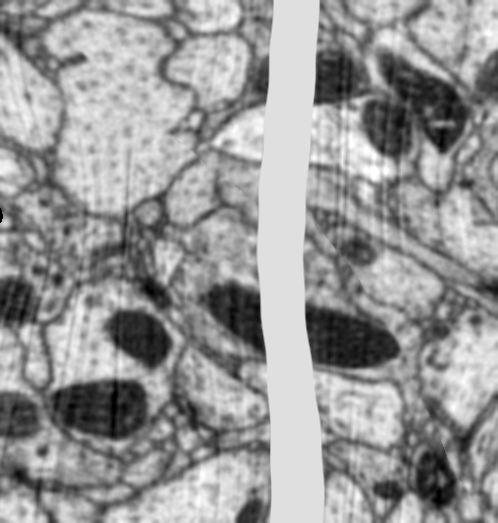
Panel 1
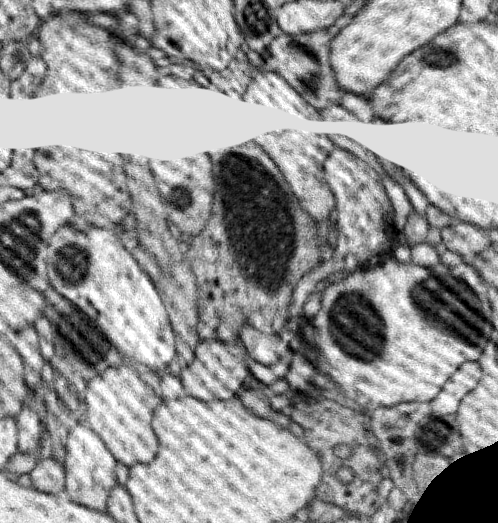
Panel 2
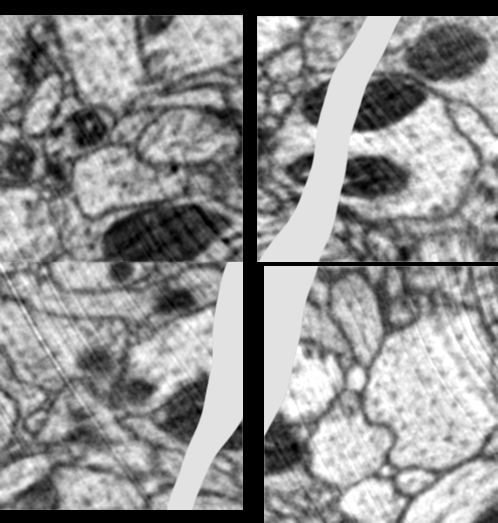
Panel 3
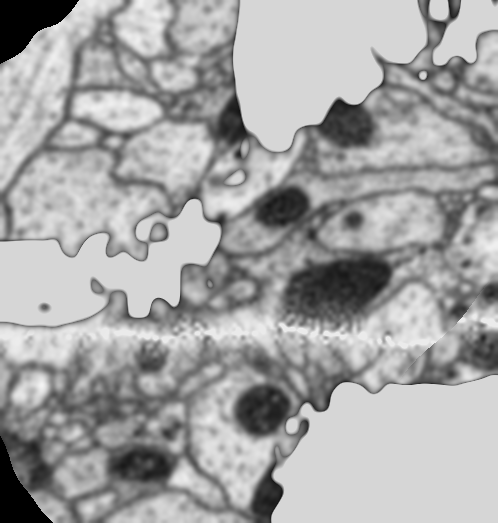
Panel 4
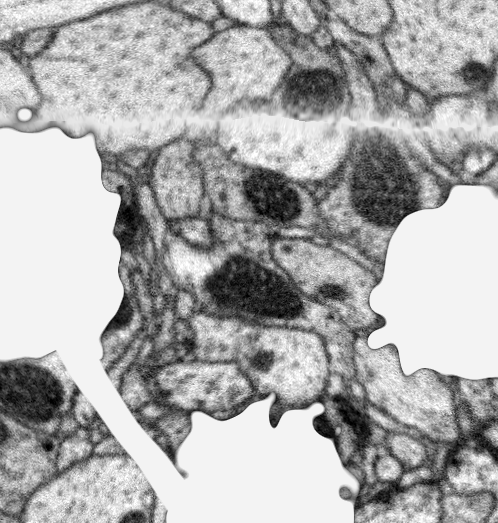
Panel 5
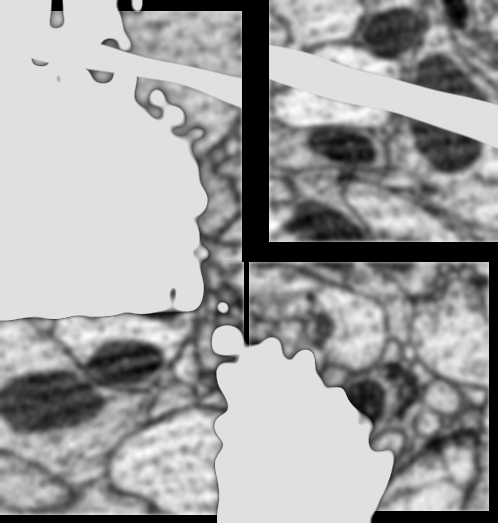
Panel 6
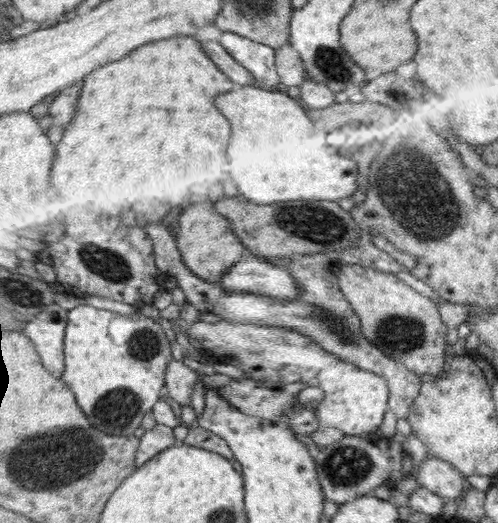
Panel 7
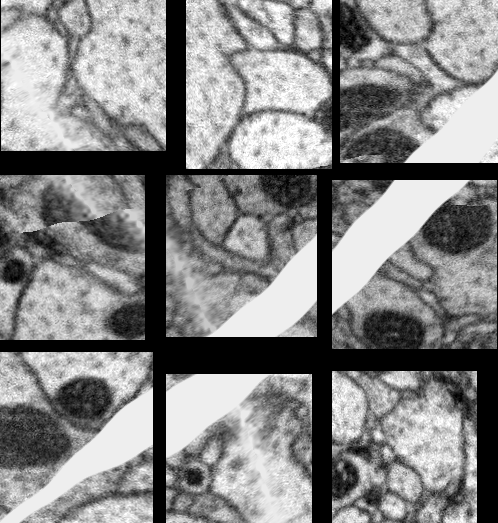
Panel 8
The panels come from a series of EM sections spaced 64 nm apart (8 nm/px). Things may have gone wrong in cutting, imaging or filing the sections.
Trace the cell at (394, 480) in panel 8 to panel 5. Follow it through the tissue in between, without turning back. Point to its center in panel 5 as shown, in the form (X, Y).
(412, 453)

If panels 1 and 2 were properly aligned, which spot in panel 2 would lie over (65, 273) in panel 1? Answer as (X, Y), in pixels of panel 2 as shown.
(378, 426)

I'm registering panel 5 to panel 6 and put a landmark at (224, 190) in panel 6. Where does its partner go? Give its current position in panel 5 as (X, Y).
(193, 177)

